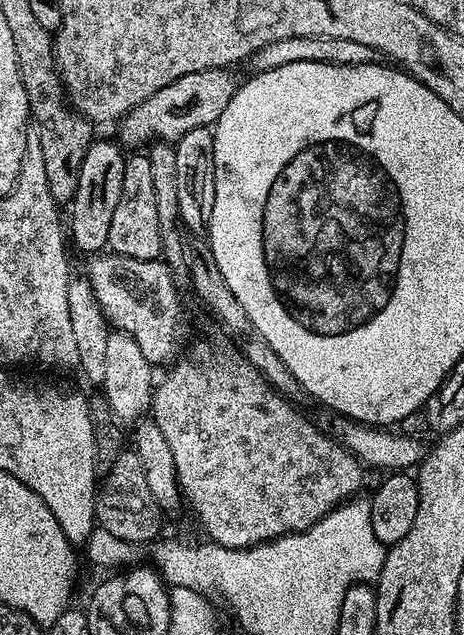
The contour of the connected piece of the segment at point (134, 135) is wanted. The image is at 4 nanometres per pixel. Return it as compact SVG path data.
M227 68L189 72L189 76L181 76L181 80L173 80L173 84L165 84L161 92L149 96L149 100L137 104L128 114L123 115L117 126L118 141L128 147L135 146L138 142L147 144L152 140L174 144L181 136L185 136L185 132L193 128L214 127L221 112L225 112L229 100L233 100L237 89L237 81L235 82L231 73L232 71Z

